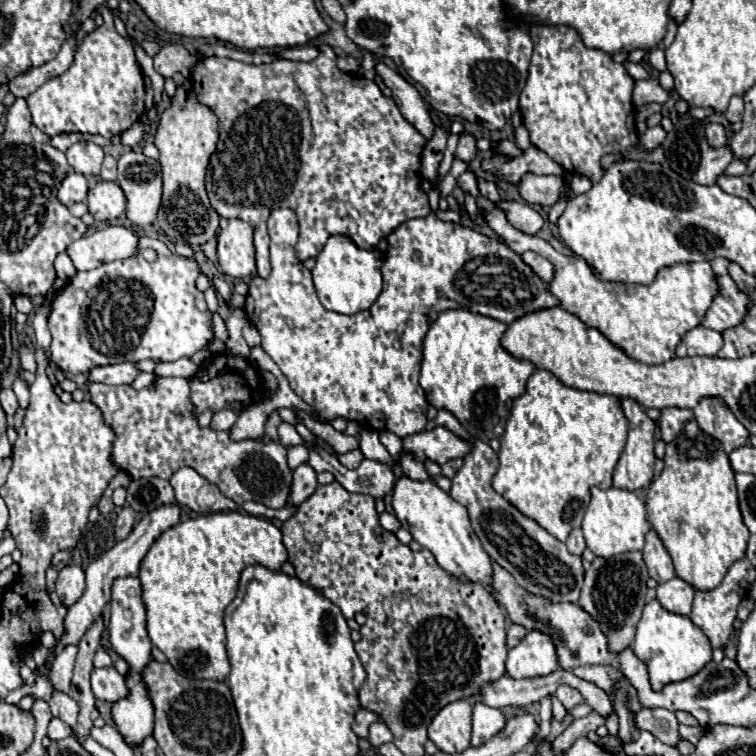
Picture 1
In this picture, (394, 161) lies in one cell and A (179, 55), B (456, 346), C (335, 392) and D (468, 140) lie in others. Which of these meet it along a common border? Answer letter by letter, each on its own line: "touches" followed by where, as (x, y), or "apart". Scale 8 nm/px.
A: touches (192, 69)
B: apart
C: touches (270, 239)
D: apart

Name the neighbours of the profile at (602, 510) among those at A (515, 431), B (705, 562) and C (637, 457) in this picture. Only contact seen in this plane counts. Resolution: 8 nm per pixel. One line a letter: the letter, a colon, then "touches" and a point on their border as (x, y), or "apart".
A: touches (590, 499)
B: touches (646, 513)
C: touches (626, 489)

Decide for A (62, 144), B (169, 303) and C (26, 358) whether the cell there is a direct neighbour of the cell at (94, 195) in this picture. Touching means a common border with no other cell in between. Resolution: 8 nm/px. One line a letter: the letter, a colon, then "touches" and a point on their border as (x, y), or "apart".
A: apart
B: apart
C: apart

